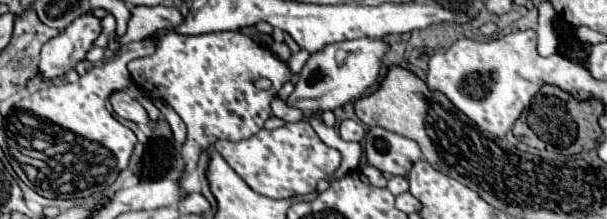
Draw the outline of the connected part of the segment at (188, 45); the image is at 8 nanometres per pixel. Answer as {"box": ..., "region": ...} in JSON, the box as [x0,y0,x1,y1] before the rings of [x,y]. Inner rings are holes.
{"box":[129,29,291,179],"region":[[[161,29],[155,53],[133,59],[129,73],[137,87],[151,99],[163,99],[171,105],[187,125],[187,145],[181,149],[181,179],[197,167],[199,155],[211,149],[215,141],[249,139],[255,135],[271,115],[271,101],[283,83],[291,79],[287,63],[239,31],[181,35],[175,29]],[[257,77],[271,79],[271,89],[257,89],[253,85]]]}

